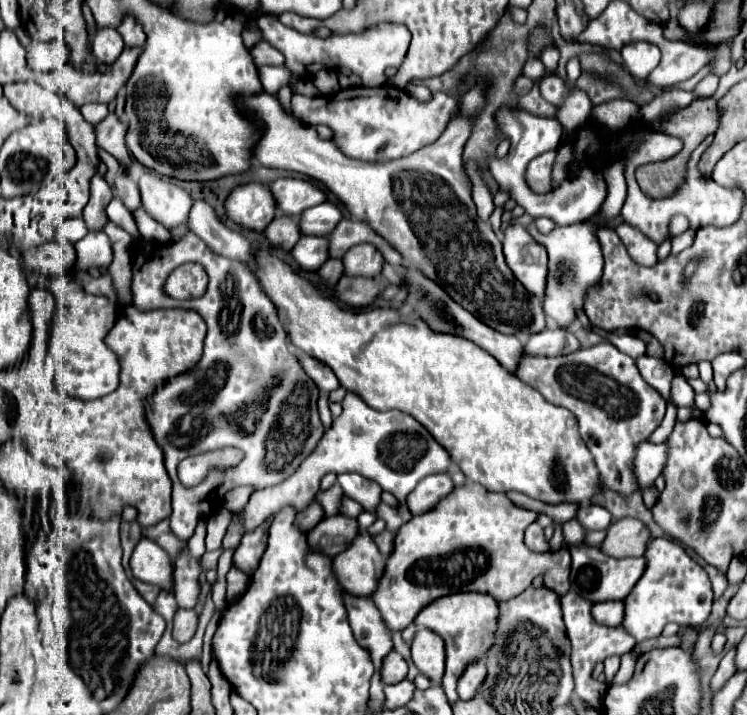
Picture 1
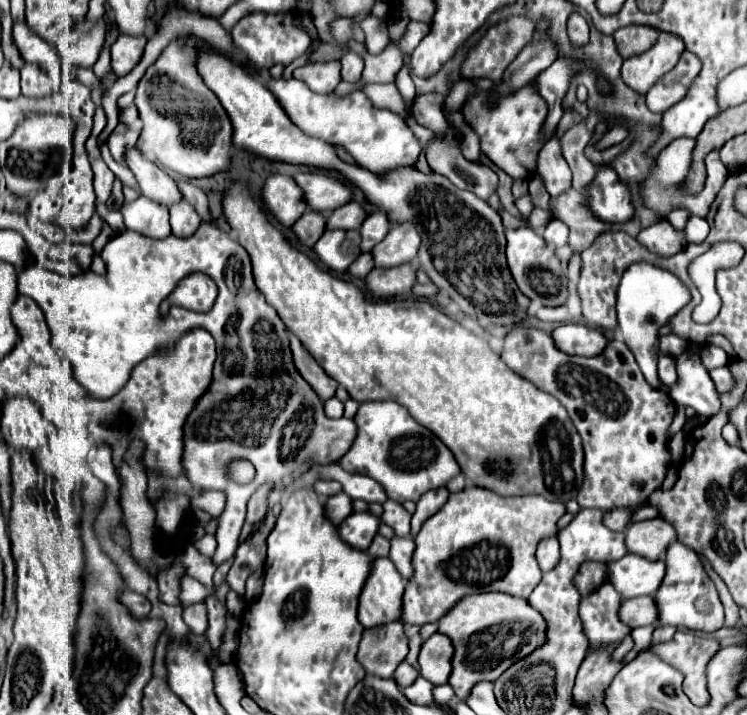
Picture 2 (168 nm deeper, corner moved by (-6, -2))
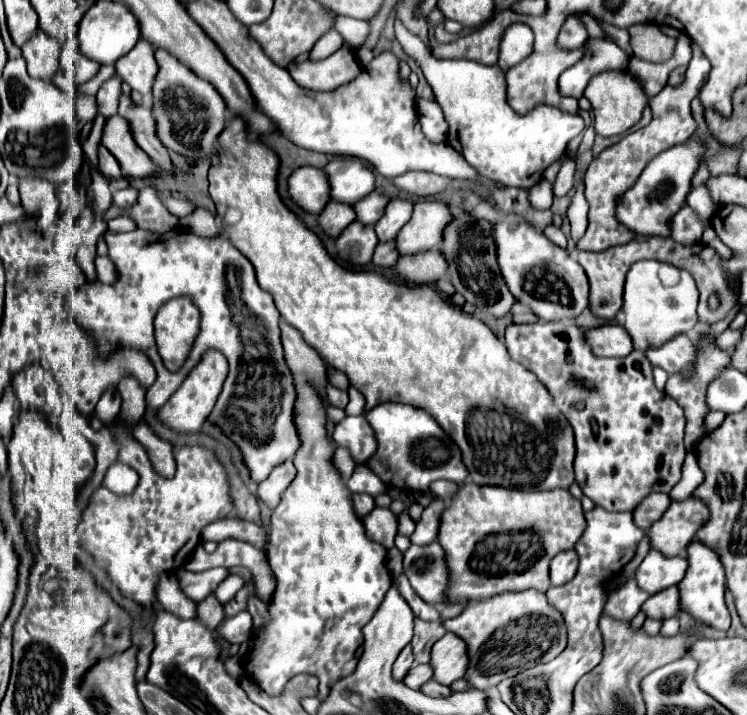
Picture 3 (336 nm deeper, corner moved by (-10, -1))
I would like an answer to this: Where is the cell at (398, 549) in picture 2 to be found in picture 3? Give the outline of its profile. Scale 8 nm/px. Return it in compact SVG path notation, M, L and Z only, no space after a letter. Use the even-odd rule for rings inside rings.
M438 542L426 546L410 544L410 548L404 552L404 574L424 602L444 602L446 568L444 550L440 550Z

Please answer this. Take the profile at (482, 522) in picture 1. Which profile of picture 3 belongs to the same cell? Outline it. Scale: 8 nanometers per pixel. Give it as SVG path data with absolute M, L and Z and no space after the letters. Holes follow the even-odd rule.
M466 482L458 488L448 508L442 512L438 542L446 554L448 568L448 588L446 588L446 604L456 602L474 602L484 600L502 592L520 592L520 590L548 590L548 564L552 556L560 550L570 550L578 542L578 536L584 532L586 520L580 506L580 500L572 498L568 490L548 490L548 492L524 492L510 490L500 486L478 486L474 482ZM510 532L528 532L542 538L544 554L522 572L494 570L492 560L482 560L476 554L476 546L490 534L510 534Z

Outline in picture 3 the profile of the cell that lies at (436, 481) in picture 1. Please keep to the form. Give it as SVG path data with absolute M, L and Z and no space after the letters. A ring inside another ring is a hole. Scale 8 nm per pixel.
M434 498L422 512L420 520L416 522L416 530L410 536L412 544L430 544L436 540L436 532L438 532L438 520L440 514L444 510L444 500L442 498Z

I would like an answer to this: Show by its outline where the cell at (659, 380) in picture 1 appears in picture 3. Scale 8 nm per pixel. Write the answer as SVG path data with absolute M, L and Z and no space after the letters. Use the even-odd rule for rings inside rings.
M640 260L630 266L626 274L626 286L624 286L624 328L632 338L632 344L636 350L646 352L648 348L658 348L666 340L674 338L676 334L690 332L696 326L696 306L698 306L698 288L694 284L694 278L672 264L658 262L658 260Z

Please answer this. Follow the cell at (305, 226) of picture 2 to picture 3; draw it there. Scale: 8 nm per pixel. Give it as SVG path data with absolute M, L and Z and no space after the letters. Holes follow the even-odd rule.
M328 202L326 208L322 210L322 214L318 216L318 224L320 224L320 228L322 228L328 236L336 238L336 236L340 236L340 232L342 232L350 222L354 222L354 218L356 218L356 214L352 212L352 206Z

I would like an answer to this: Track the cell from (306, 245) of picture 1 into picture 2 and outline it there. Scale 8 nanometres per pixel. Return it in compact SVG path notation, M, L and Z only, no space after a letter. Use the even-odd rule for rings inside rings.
M324 231L324 235L314 245L320 261L338 273L348 271L348 265L360 255L360 233L358 231Z

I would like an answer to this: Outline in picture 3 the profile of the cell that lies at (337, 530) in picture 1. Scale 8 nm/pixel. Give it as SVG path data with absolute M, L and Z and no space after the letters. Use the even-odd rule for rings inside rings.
M374 508L370 514L362 518L366 536L372 542L382 544L384 548L394 546L394 536L396 536L396 516L388 508Z

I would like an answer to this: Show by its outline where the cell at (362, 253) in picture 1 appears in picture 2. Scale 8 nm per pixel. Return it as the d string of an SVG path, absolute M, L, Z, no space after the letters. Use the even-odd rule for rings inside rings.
M404 221L404 223L396 223L390 229L386 239L372 249L372 255L376 267L394 267L414 261L418 249L420 249L418 227L412 221Z

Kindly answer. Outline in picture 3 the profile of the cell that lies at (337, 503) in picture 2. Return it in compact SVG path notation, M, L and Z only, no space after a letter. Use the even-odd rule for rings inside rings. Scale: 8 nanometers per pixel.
M352 494L352 506L358 516L366 516L374 508L374 498L368 494Z

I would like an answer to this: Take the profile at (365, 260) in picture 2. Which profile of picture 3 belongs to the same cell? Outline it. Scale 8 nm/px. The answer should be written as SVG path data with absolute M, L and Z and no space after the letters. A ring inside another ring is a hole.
M394 242L378 244L378 246L376 246L374 256L372 256L372 264L374 264L374 266L390 268L390 266L394 266L394 262L396 262L396 260L398 260L398 252L396 252Z

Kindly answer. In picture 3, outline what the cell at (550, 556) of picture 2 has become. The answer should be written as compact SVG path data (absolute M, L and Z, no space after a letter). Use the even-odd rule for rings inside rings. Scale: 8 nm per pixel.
M574 550L558 552L550 562L552 586L560 586L560 584L566 584L568 580L572 580L572 576L576 574L576 568L578 568L578 556Z

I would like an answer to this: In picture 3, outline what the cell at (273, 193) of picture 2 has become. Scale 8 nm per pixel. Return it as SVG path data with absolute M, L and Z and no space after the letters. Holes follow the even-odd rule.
M304 166L294 170L288 178L288 194L308 214L320 214L328 204L328 184L324 184L318 168Z

